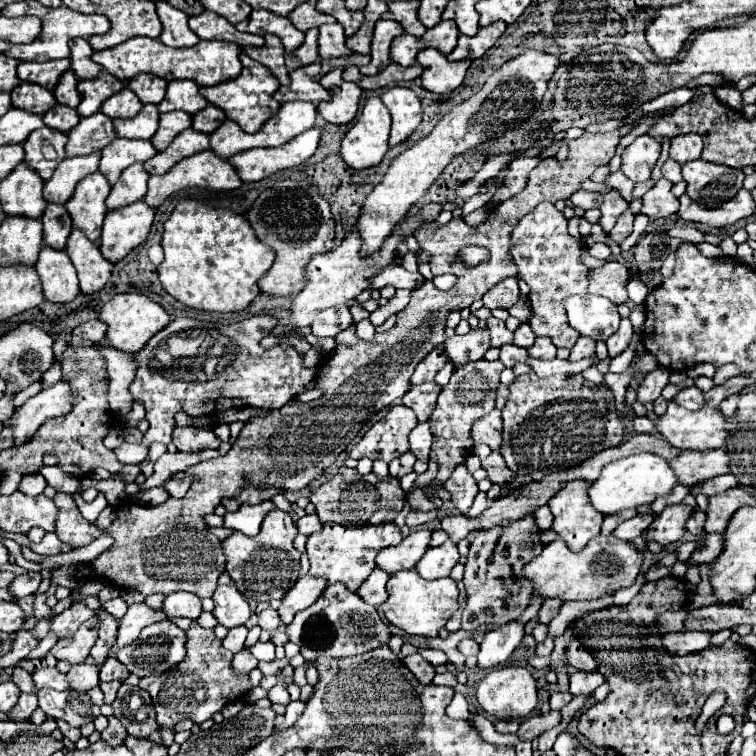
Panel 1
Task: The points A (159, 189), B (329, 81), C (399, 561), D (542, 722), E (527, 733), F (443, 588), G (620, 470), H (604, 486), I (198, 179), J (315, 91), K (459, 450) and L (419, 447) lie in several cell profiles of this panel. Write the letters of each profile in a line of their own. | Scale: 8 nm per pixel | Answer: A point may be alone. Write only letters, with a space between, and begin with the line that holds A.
A I
B
C
D E
F
G H
J
K
L

